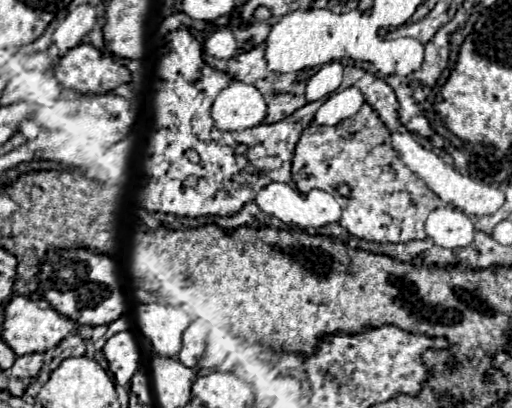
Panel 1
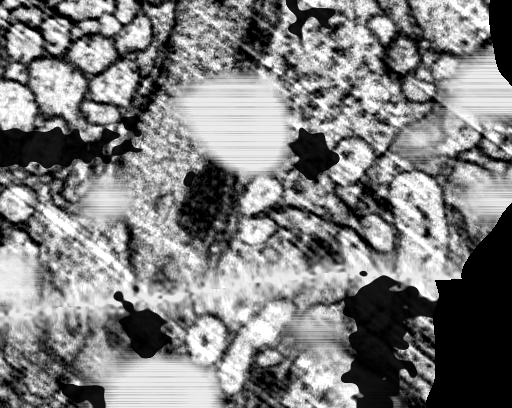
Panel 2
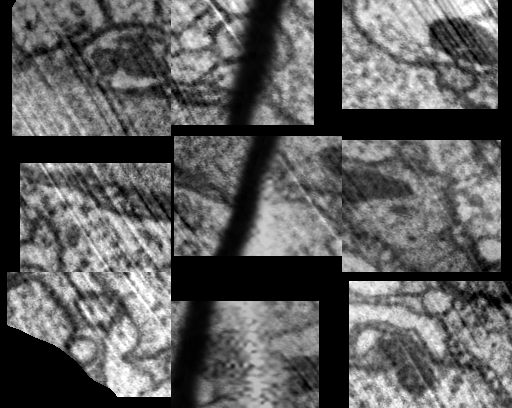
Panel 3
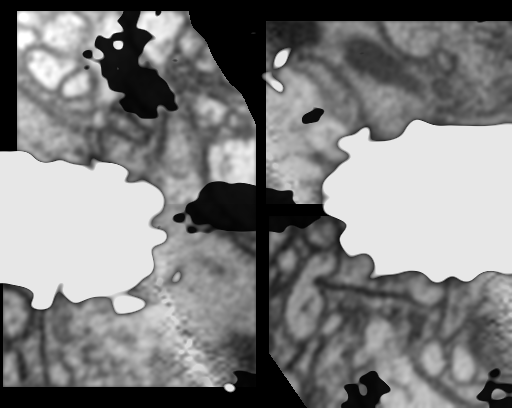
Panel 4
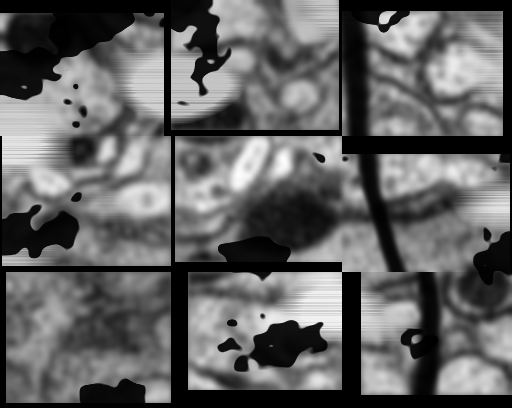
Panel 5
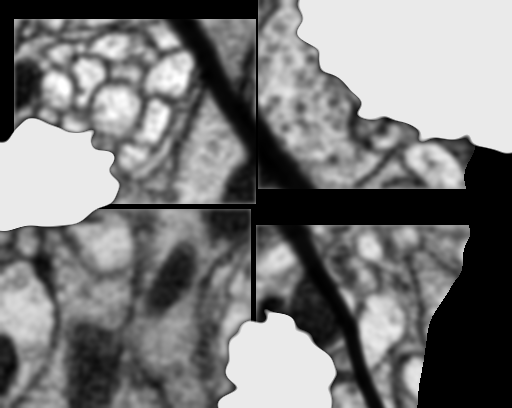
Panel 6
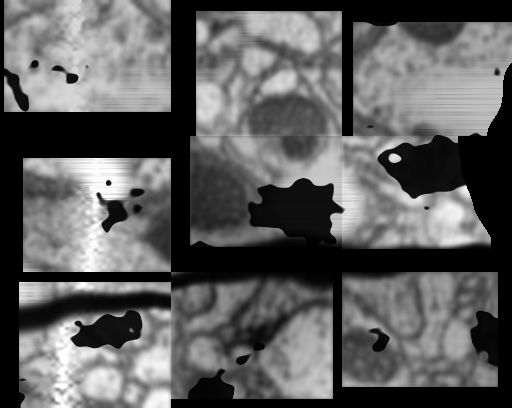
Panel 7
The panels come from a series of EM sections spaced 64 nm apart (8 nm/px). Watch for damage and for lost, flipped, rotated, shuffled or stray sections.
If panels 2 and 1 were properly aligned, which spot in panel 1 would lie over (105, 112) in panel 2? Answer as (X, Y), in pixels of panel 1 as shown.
(196, 334)

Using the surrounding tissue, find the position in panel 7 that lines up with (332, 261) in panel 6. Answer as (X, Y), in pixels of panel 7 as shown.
(215, 72)

